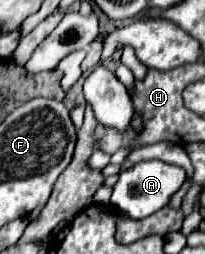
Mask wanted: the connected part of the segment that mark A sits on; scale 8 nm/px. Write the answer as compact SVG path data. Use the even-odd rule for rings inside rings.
M160 160L138 162L136 166L120 172L118 182L114 184L110 204L114 208L118 208L120 212L124 212L128 218L142 220L142 218L158 212L160 208L168 206L170 198L178 192L178 188L184 184L184 180L186 180L186 172L180 166L172 166L172 164L166 164Z

